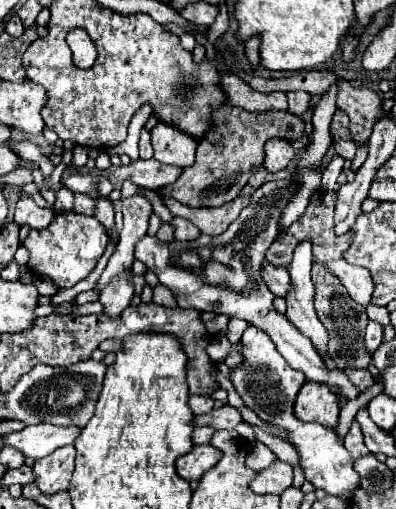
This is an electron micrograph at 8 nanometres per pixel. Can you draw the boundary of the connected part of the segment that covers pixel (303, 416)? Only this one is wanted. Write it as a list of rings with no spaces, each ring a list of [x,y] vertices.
[[[306,382],[298,392],[294,412],[298,420],[336,426],[340,412],[338,396],[332,390],[326,390],[326,386],[318,382]]]

